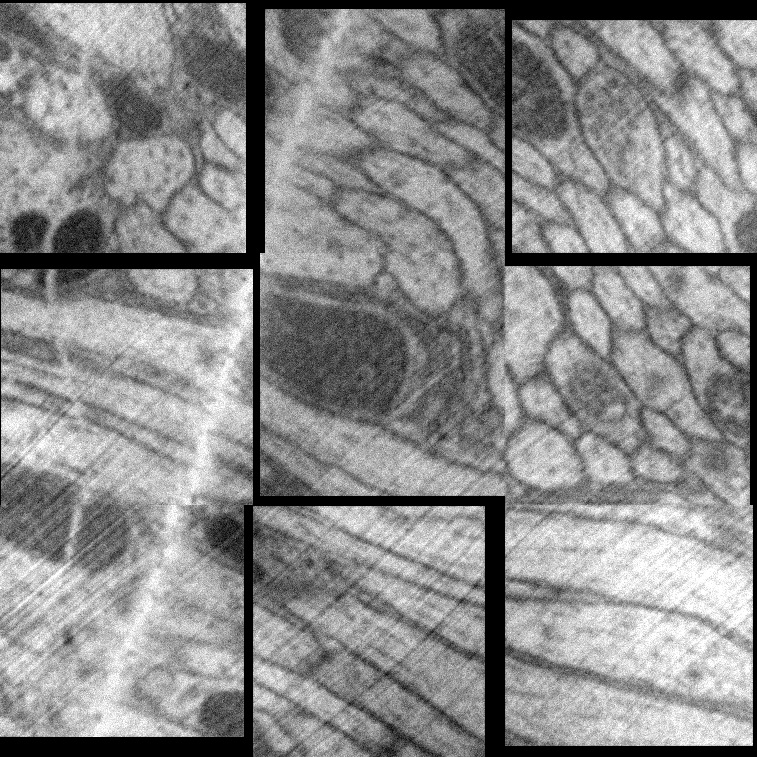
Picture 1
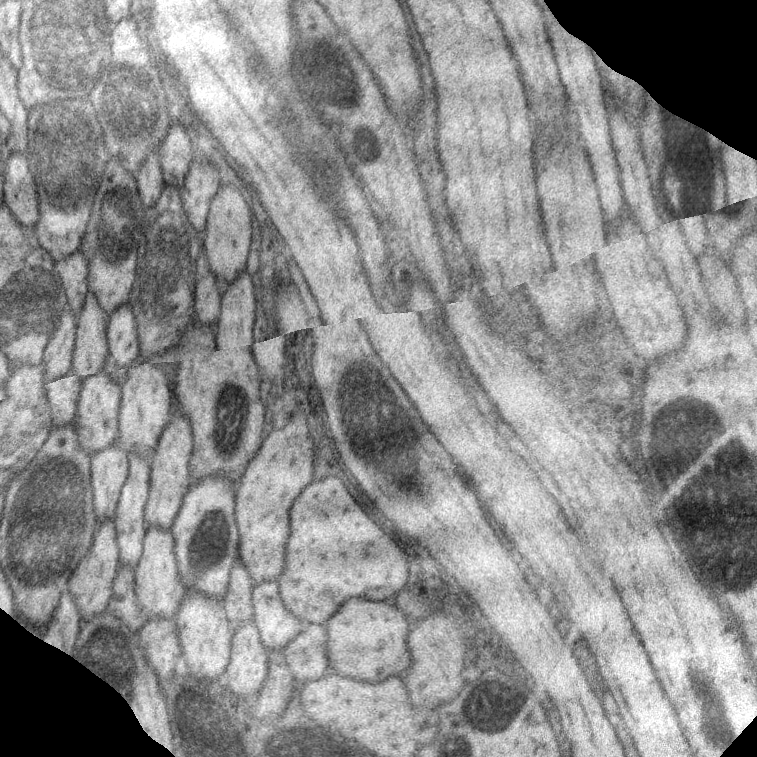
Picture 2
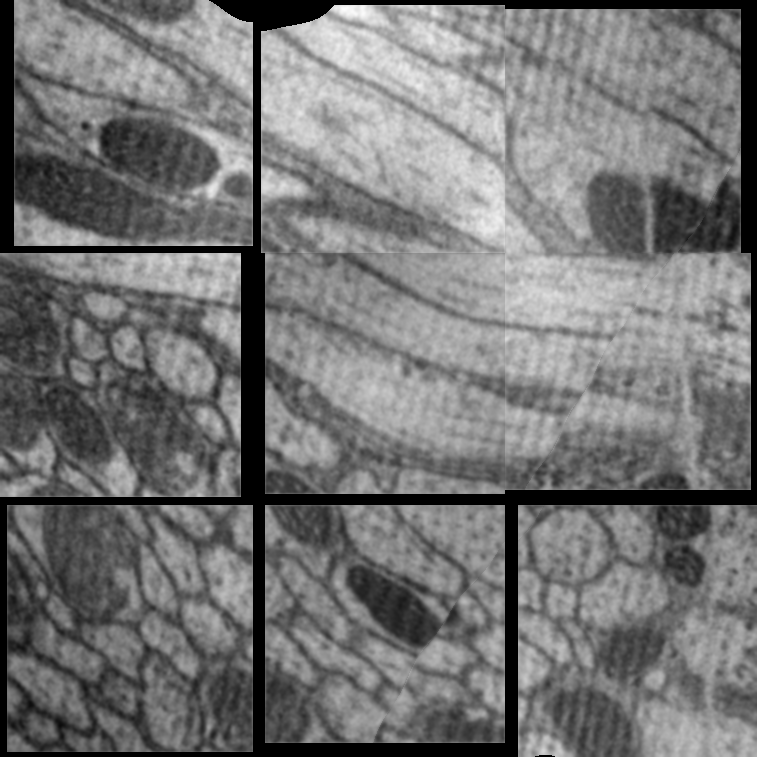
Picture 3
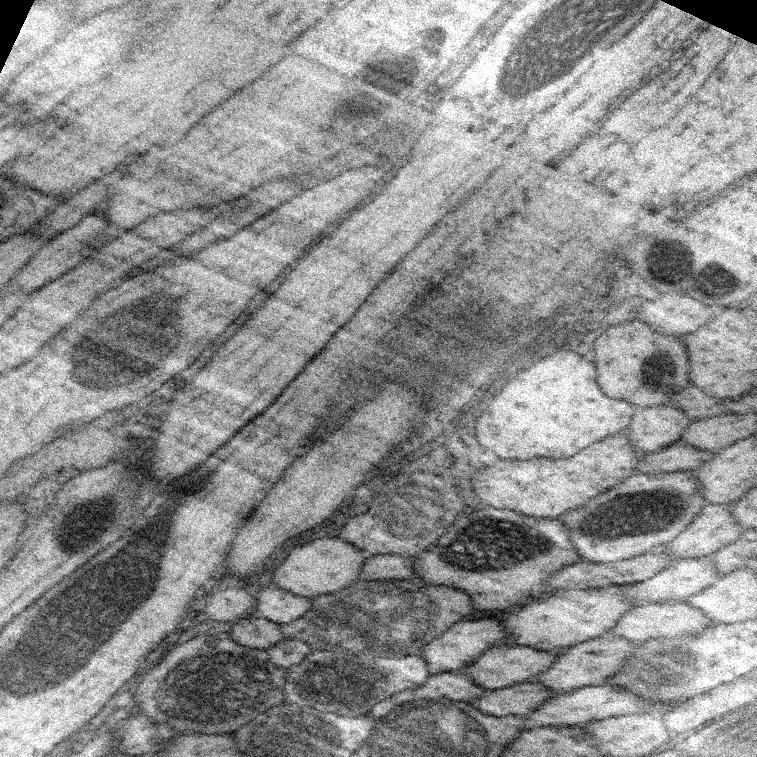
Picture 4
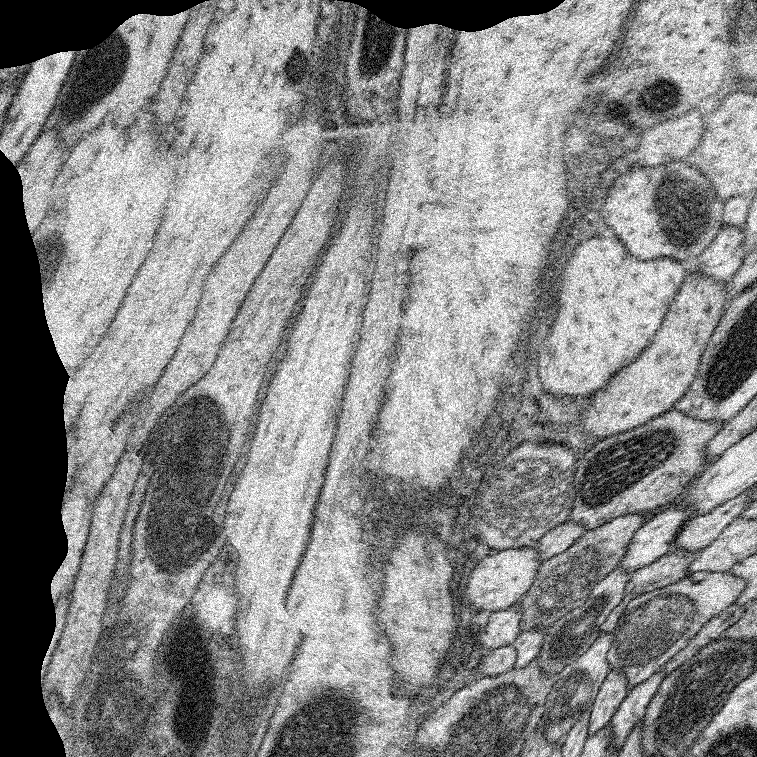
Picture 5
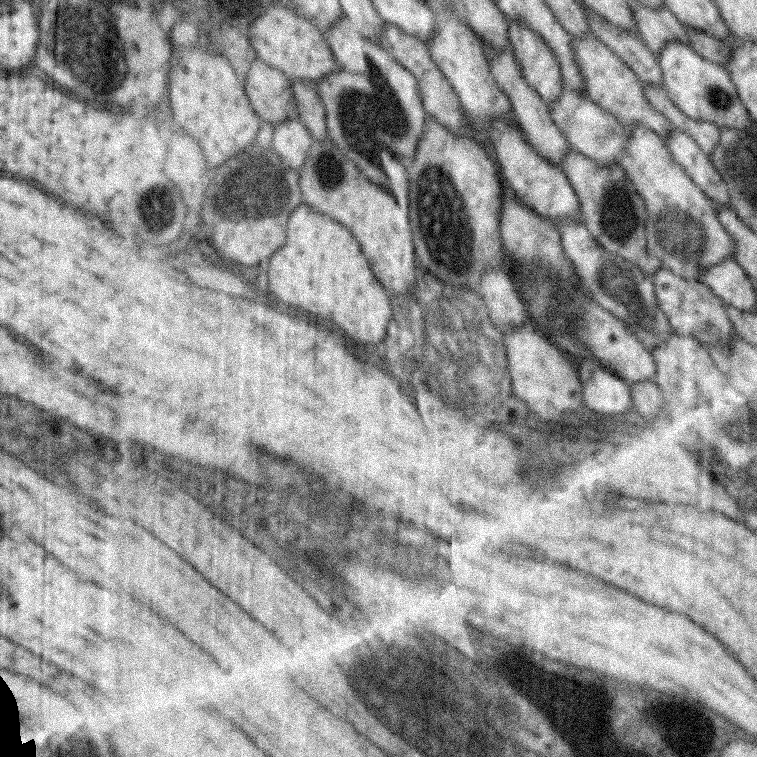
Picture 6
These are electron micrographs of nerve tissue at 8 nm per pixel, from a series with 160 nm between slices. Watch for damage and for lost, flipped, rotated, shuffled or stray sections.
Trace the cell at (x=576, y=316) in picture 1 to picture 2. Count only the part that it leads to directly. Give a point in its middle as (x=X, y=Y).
(x=123, y=348)

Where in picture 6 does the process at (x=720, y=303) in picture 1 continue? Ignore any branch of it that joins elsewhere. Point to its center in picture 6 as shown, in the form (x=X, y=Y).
(x=686, y=234)

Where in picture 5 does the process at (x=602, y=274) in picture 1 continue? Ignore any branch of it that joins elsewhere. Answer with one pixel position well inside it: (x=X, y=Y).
(x=700, y=532)

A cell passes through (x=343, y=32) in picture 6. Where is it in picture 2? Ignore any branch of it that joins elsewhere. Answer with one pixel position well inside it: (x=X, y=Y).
(x=158, y=586)

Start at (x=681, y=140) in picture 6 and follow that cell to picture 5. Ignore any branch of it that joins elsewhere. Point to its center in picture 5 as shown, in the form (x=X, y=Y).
(x=714, y=629)

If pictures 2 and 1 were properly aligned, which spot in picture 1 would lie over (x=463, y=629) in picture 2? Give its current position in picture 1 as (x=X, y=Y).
(x=146, y=284)

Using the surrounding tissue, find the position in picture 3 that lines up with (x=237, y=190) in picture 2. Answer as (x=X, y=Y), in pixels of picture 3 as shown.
(x=147, y=305)

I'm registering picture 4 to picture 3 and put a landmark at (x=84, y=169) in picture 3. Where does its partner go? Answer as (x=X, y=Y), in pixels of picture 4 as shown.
(x=74, y=590)

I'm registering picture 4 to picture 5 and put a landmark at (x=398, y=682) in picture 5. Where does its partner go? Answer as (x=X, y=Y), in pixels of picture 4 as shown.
(x=186, y=606)

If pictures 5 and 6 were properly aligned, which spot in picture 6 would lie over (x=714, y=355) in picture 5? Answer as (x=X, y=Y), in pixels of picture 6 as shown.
(x=383, y=187)

